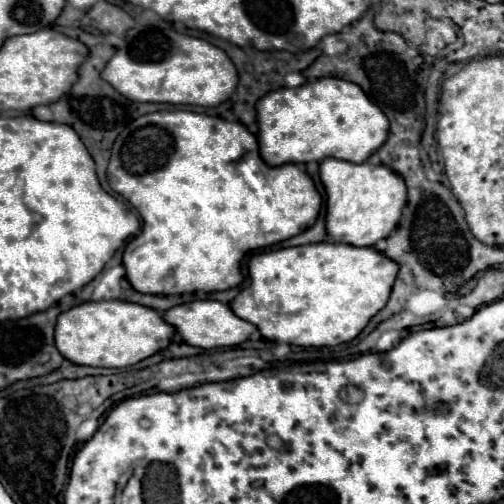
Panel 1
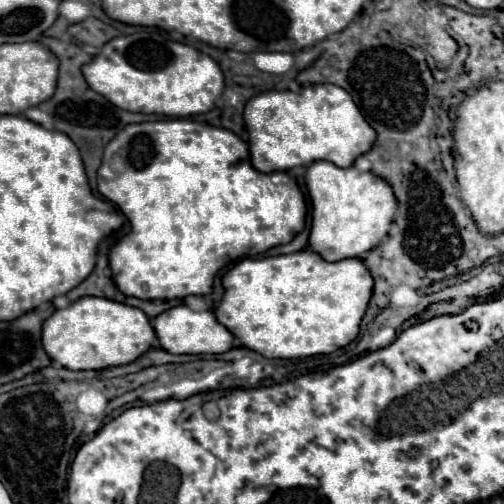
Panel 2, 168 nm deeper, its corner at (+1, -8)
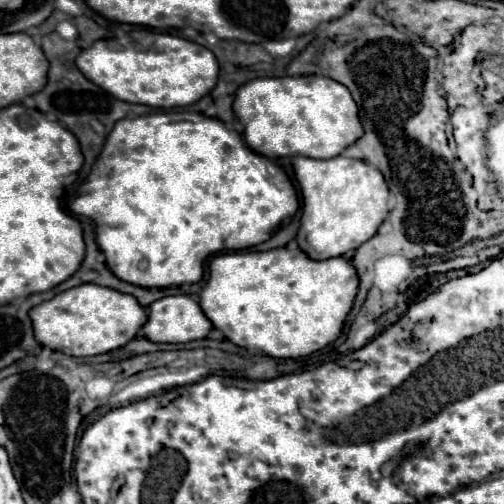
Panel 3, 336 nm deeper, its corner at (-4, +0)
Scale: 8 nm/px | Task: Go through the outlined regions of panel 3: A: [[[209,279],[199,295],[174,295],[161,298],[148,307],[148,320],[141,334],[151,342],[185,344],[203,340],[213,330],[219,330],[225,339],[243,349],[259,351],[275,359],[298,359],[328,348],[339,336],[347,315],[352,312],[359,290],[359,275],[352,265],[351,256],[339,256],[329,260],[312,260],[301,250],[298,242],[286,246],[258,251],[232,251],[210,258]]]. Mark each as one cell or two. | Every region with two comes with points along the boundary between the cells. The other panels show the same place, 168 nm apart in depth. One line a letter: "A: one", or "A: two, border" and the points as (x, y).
A: two, border (196, 297), (203, 314), (214, 328)

